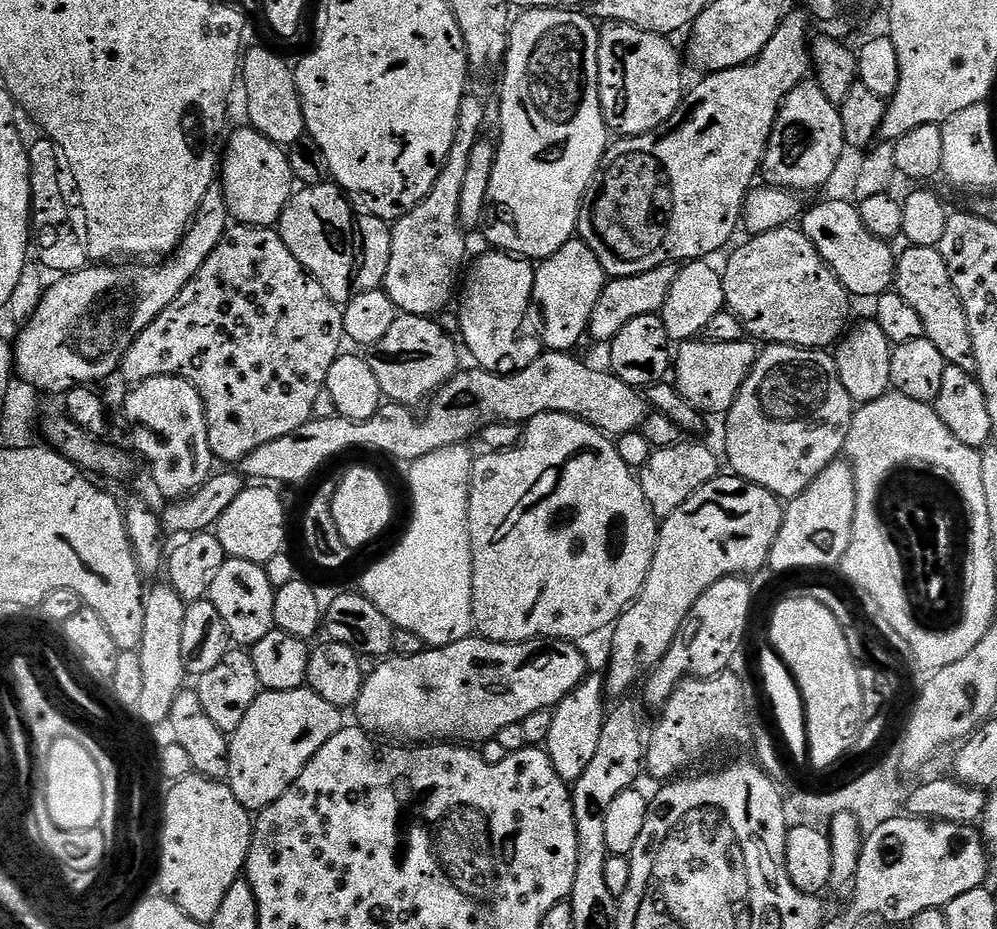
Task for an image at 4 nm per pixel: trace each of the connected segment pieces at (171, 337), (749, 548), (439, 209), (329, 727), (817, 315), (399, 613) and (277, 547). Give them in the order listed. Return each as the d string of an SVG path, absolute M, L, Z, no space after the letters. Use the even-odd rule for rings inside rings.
M243 226L229 227L225 238L206 258L206 262L198 270L198 274L180 291L178 298L156 319L130 346L124 356L122 376L129 380L129 385L135 386L148 380L151 376L181 376L198 390L204 403L206 418L208 419L208 441L212 447L213 457L217 461L225 460L225 465L239 465L250 453L266 446L280 438L295 436L305 424L313 419L316 401L325 391L330 366L334 366L337 356L341 355L340 343L345 343L344 314L341 305L335 304L322 290L318 281L304 271L303 266L286 250L286 242L282 242L279 231L271 228L246 228Z
M735 474L717 475L706 486L702 486L676 512L663 517L656 537L654 562L650 566L650 574L646 574L646 582L636 601L621 614L618 623L611 629L612 653L608 656L608 672L604 676L604 690L609 697L624 698L636 684L636 679L645 671L644 664L655 666L670 650L682 622L690 614L694 602L727 576L747 577L748 572L756 572L768 563L768 555L774 546L774 538L778 538L778 530L784 521L784 508L781 497L768 492L762 486L751 484Z
M465 95L458 110L454 146L450 146L450 154L438 174L438 182L434 182L434 190L430 190L427 198L413 212L401 216L391 225L392 249L382 290L405 316L435 317L435 312L442 311L451 302L452 295L457 295L466 268L464 255L468 252L468 244L464 241L466 232L460 224L459 203L470 165L470 152L481 139L480 131L484 128L487 114L478 97Z
M307 686L286 690L285 692L265 692L261 691L260 696L246 710L246 718L238 726L238 730L230 733L228 742L228 779L226 781L229 788L232 789L234 798L242 802L242 806L248 809L249 813L259 814L266 806L278 802L286 790L306 770L306 766L338 734L340 729L345 727L345 713L341 709L335 708L326 698L322 698L314 689Z
M796 226L770 230L747 242L722 268L727 311L740 319L740 325L753 341L831 349L849 327L850 293L840 285L840 279L829 270L815 246Z
M457 446L455 448L443 448L434 451L429 456L424 456L420 460L411 461L407 465L408 468L408 488L412 491L412 525L408 528L408 533L400 540L400 545L393 550L389 556L384 556L364 577L358 585L359 591L370 602L374 602L374 606L378 606L378 610L382 610L382 614L386 614L388 621L392 623L392 627L401 631L416 634L418 638L422 638L422 642L429 648L445 648L459 640L467 640L473 635L474 625L472 623L472 547L470 546L470 534L468 533L468 491L472 485L472 466L474 456L467 452L467 447Z
M248 486L240 492L230 506L218 518L214 534L222 542L225 553L231 559L265 565L280 552L285 551L284 539L288 536L288 516L280 501L277 489L272 486Z

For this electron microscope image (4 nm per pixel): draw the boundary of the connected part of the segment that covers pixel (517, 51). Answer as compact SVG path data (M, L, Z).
M530 8L515 17L508 33L508 54L504 58L502 77L504 85L500 88L500 140L495 145L496 161L493 164L493 173L490 174L489 192L486 194L486 226L488 224L488 240L493 249L507 253L512 257L523 258L529 262L549 260L566 242L570 242L576 235L580 221L580 208L588 189L592 187L598 173L600 163L605 152L610 147L610 129L604 120L604 111L600 105L600 71L598 70L598 42L600 28L591 15L580 10L567 8Z

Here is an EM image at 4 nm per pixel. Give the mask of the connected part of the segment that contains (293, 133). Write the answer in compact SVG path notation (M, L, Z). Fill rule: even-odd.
M252 48L242 56L242 88L243 84L244 100L248 103L247 123L251 127L281 146L291 146L305 139L302 102L291 63L288 65L268 48Z

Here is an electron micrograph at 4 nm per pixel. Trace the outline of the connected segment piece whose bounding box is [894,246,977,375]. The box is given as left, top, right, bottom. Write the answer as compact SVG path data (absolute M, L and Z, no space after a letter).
M908 246L905 249L897 257L894 290L908 306L917 311L922 319L925 339L936 346L945 363L975 375L977 360L973 354L973 339L970 338L965 307L954 289L945 259L936 248Z

